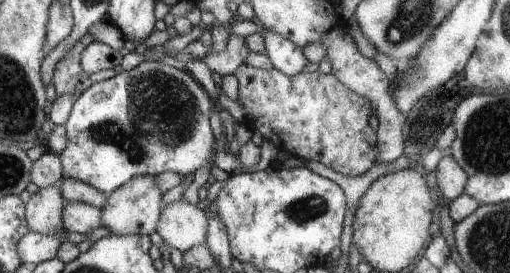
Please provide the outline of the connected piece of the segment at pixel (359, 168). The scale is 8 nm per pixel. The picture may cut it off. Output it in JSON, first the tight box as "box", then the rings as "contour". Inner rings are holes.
{"box":[232,63,378,177],"contour":[[[244,63],[232,75],[239,85],[238,102],[240,107],[245,108],[244,123],[253,133],[257,131],[263,140],[272,142],[280,151],[306,162],[320,162],[349,177],[364,175],[378,161],[376,133],[368,123],[370,115],[374,113],[371,102],[356,94],[354,90],[344,87],[343,83],[331,73],[324,75],[319,72],[310,74],[301,72],[288,76],[275,68],[264,70]]]}

